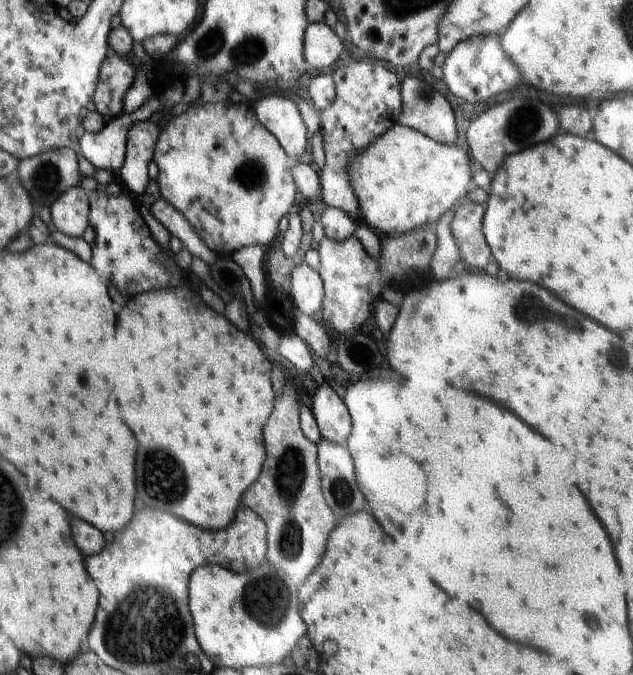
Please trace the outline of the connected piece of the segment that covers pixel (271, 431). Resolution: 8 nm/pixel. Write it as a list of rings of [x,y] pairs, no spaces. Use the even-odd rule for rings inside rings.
[[[291,381],[285,382],[282,396],[276,398],[276,406],[272,410],[270,420],[264,426],[264,442],[266,442],[266,458],[259,478],[241,497],[241,504],[254,510],[265,523],[267,529],[267,552],[265,561],[272,567],[285,573],[294,582],[304,582],[310,572],[320,564],[322,554],[326,552],[326,540],[335,530],[340,518],[328,508],[321,490],[317,445],[306,439],[299,422],[299,406],[296,390]]]

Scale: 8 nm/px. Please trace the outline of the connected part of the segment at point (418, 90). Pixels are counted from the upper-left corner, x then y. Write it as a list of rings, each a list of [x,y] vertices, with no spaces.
[[[402,78],[400,86],[402,111],[398,116],[398,124],[416,130],[427,138],[445,146],[457,145],[457,129],[452,106],[432,85],[418,78]]]

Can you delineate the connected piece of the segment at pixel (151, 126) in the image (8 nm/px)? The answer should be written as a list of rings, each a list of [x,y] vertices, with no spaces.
[[[150,120],[132,124],[128,132],[126,158],[116,175],[129,194],[145,195],[149,184],[148,164],[153,159],[159,128]]]

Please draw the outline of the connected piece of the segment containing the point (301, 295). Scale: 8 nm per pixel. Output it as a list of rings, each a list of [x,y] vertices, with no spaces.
[[[305,262],[297,265],[291,273],[290,295],[292,306],[310,317],[319,317],[324,297],[323,281],[318,272]]]

